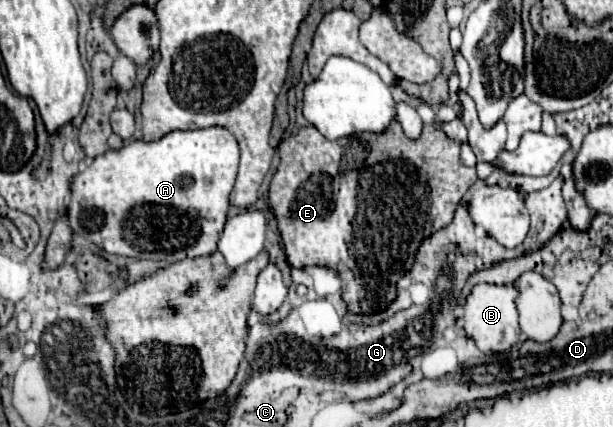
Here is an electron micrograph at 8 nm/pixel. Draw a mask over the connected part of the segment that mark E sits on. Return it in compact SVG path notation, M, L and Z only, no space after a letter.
M394 122L386 134L356 134L354 138L326 140L314 126L300 128L282 140L280 166L270 184L270 206L284 244L286 262L292 268L326 266L342 280L342 300L352 314L376 314L396 300L398 280L404 278L422 240L446 228L468 188L478 180L474 168L460 164L460 144L434 126L424 126L418 140L404 136Z

